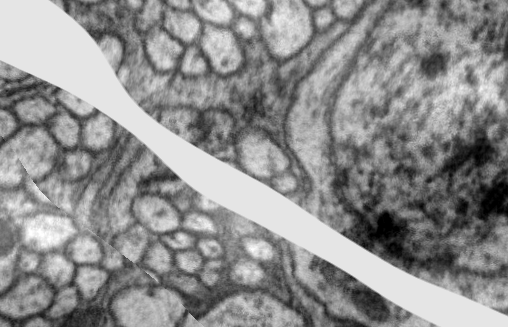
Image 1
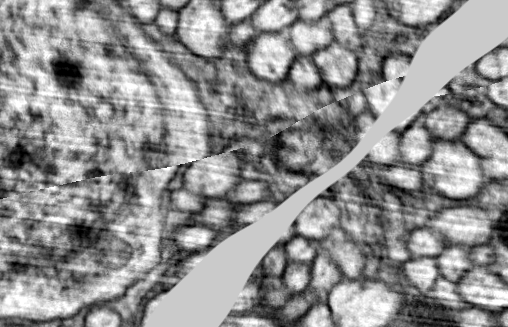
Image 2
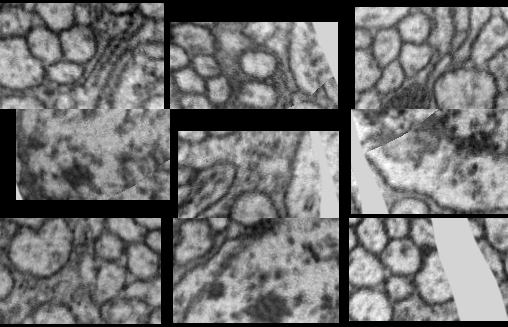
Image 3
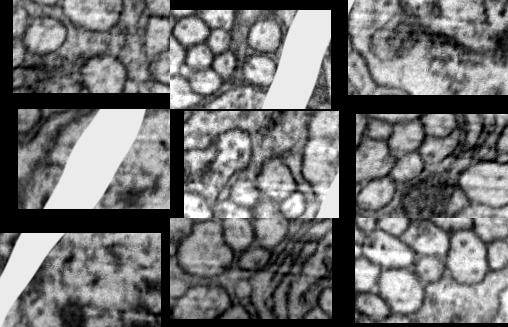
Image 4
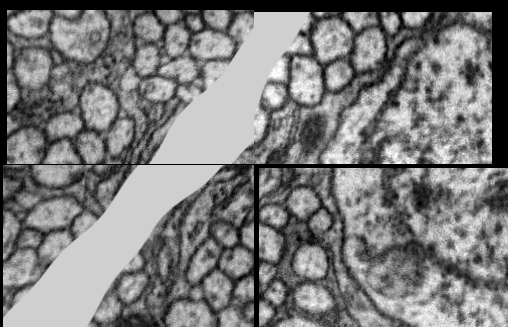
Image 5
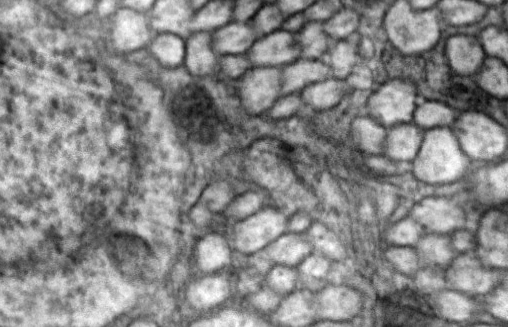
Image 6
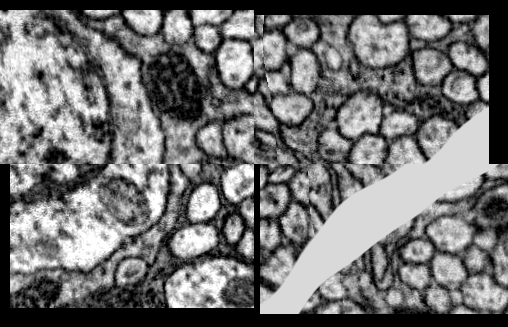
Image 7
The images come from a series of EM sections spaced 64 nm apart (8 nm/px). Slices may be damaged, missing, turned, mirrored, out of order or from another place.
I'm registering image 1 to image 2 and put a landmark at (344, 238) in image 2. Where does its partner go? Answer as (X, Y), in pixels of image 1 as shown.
(136, 231)

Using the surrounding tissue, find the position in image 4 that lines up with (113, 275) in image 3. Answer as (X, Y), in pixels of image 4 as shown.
(158, 29)

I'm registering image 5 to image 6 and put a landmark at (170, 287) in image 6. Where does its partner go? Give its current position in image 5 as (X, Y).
(361, 296)

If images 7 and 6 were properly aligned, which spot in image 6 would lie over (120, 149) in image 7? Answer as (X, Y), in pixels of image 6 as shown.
(136, 174)

